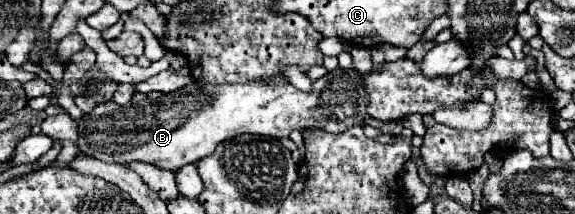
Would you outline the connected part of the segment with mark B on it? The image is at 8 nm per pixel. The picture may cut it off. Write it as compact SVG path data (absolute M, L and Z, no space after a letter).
M335 69L325 77L313 81L313 93L303 93L295 89L281 77L269 83L253 81L245 85L191 85L157 99L133 97L127 105L117 105L115 101L101 101L79 119L79 149L81 153L107 161L107 163L131 163L143 161L159 169L177 171L187 163L197 163L211 155L221 141L227 141L241 133L257 133L269 137L287 137L293 129L303 131L309 127L319 127L329 133L341 133L355 125L363 125L367 119L367 95L363 93L361 75L355 69Z

